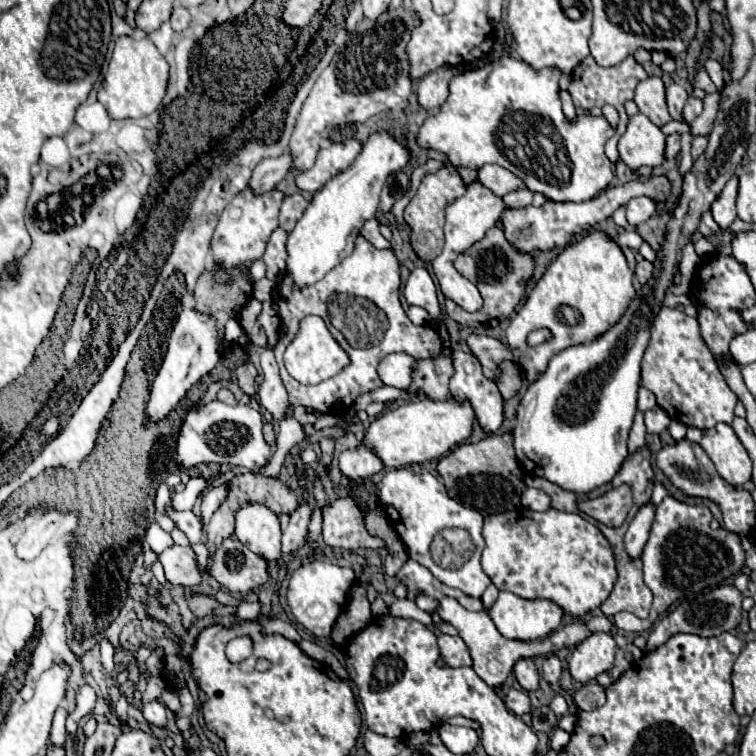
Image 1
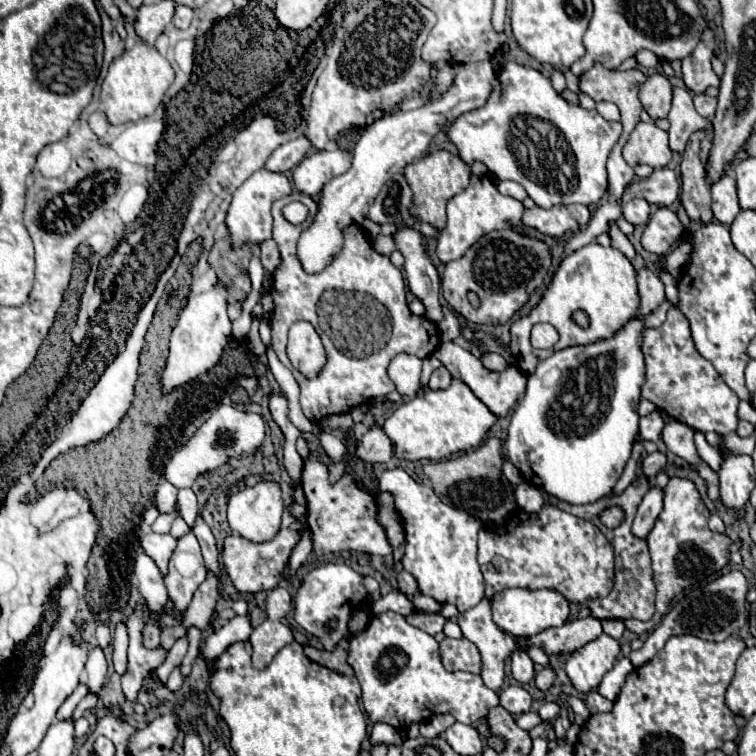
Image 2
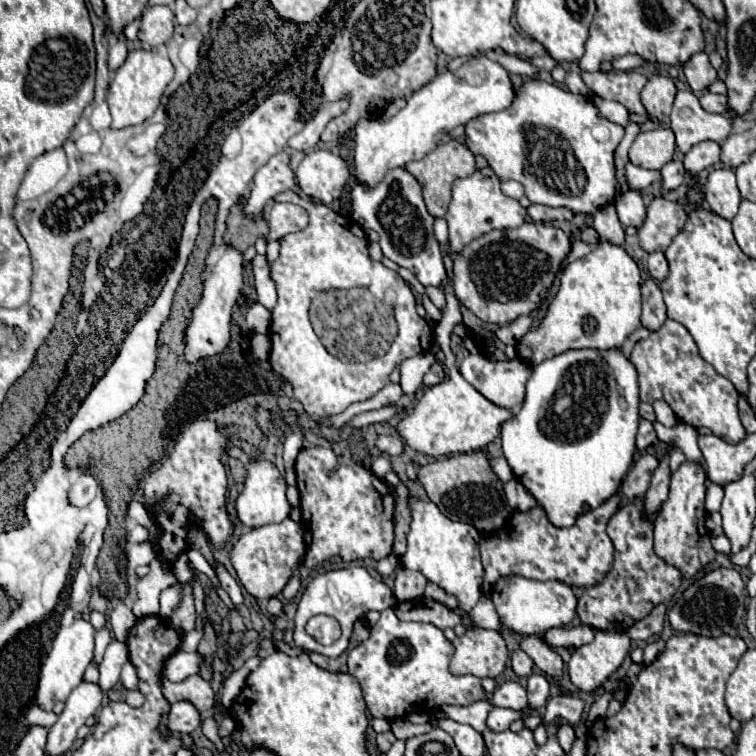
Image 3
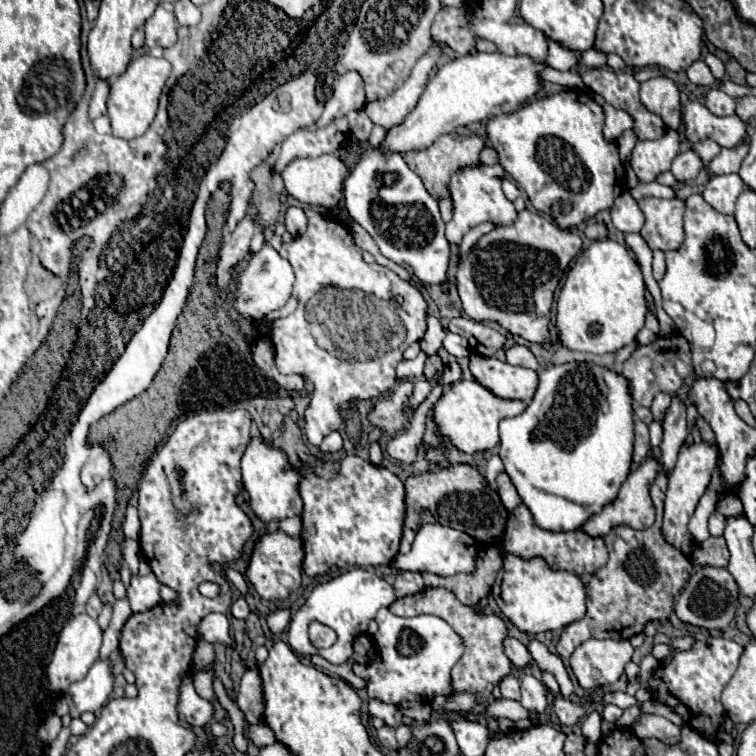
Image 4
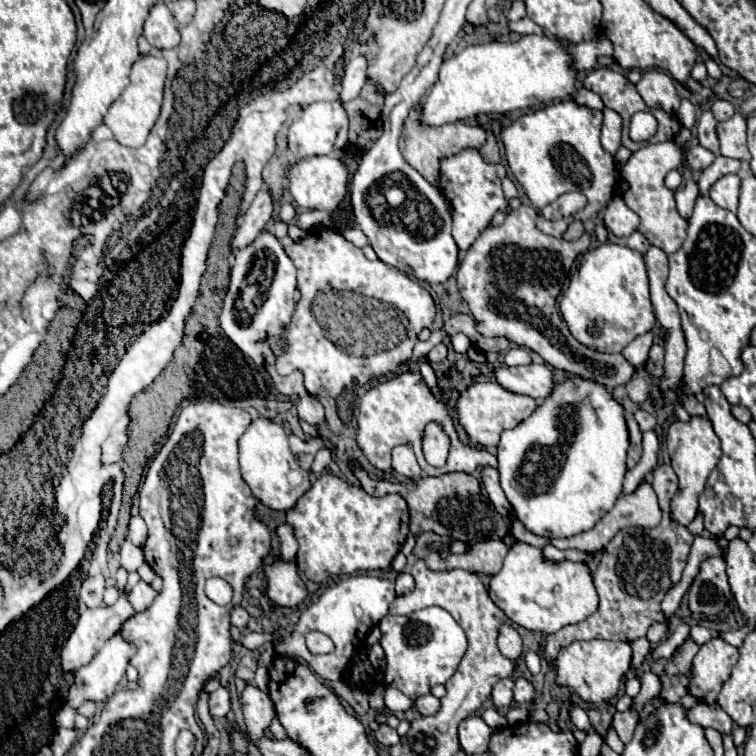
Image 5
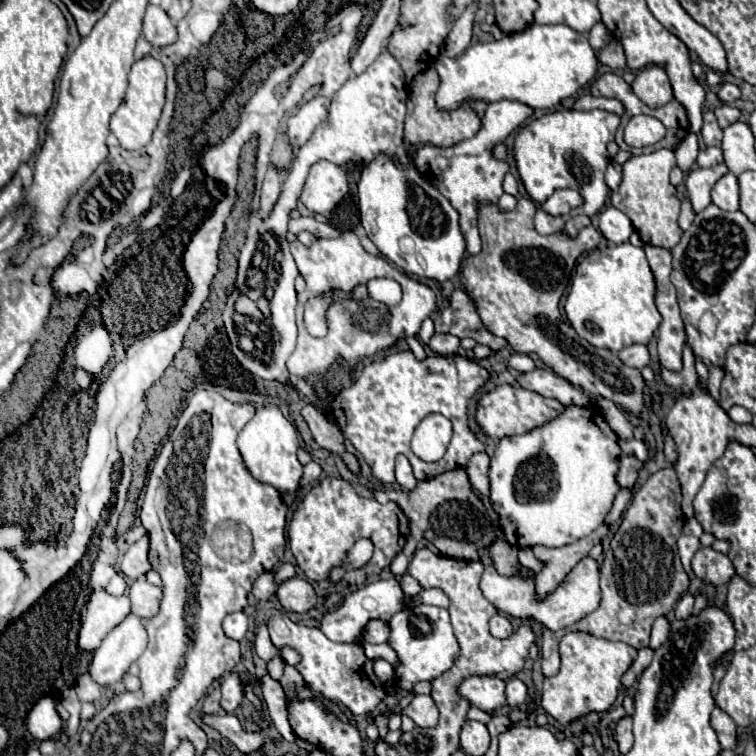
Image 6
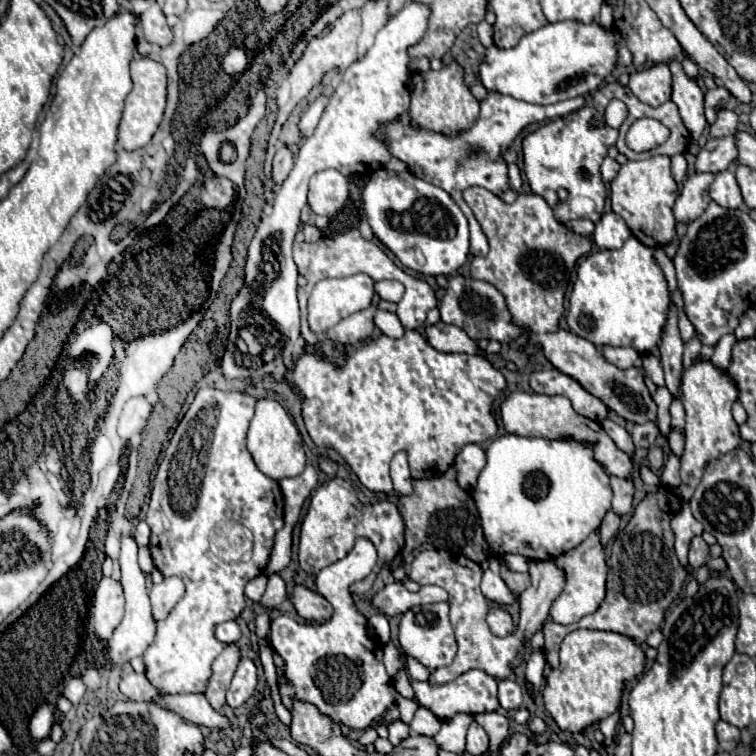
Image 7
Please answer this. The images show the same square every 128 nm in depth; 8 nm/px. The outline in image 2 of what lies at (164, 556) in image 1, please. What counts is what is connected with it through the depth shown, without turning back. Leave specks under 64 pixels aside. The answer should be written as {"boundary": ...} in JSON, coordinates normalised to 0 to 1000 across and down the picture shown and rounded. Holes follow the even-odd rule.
{"boundary":[[[251,704],[235,714],[235,722],[222,743],[222,757],[217,762],[222,788],[230,794],[228,812],[241,812],[249,804],[259,778],[270,770],[270,765],[270,738],[259,709]]]}

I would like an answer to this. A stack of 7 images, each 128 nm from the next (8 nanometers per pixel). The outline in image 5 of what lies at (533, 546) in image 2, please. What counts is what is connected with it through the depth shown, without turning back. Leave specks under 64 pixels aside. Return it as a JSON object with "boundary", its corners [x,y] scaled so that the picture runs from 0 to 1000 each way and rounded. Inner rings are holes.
{"boundary":[[[680,685],[680,688],[677,688],[675,712],[677,712],[677,714],[683,714],[683,717],[693,717],[693,720],[712,722],[712,725],[720,725],[720,722],[725,722],[725,720],[728,720],[728,712],[717,712],[717,709],[709,709],[709,706],[698,704],[698,701],[693,698],[693,693],[690,693],[685,685]]]}

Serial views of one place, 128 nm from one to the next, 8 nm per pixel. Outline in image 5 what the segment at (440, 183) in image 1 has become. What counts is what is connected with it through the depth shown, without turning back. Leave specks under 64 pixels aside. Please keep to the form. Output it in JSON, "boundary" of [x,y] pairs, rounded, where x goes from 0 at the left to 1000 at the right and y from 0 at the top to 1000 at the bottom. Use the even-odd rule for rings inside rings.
{"boundary":[[[556,143],[545,146],[545,153],[540,153],[532,175],[532,206],[534,212],[550,222],[571,246],[579,249],[579,235],[582,235],[582,214],[587,209],[595,209],[616,196],[635,196],[643,188],[643,175],[638,167],[619,167],[614,161],[603,164],[587,164],[582,169],[561,169],[556,164]]]}

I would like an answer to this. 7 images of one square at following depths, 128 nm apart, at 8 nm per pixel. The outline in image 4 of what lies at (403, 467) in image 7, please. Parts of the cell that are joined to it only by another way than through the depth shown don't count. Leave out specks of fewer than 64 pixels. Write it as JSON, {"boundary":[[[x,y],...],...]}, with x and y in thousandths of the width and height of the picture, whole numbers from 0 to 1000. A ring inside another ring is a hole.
{"boundary":[[[574,511],[571,519],[566,521],[566,526],[556,534],[556,540],[548,545],[548,556],[542,561],[542,566],[534,571],[534,574],[524,574],[519,579],[513,579],[513,587],[511,587],[511,598],[534,611],[534,614],[545,614],[550,608],[550,593],[558,582],[558,574],[561,574],[561,556],[571,540],[571,534],[582,526],[582,521],[587,519],[587,511]]]}

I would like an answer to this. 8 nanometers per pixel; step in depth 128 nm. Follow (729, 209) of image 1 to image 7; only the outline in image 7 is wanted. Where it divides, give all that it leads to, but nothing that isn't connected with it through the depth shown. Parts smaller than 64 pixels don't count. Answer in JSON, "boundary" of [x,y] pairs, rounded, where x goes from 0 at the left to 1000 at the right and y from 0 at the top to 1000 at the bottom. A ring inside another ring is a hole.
{"boundary":[[[958,225],[947,230],[947,238],[942,241],[939,249],[939,262],[958,275],[984,275],[981,257],[968,225]]]}

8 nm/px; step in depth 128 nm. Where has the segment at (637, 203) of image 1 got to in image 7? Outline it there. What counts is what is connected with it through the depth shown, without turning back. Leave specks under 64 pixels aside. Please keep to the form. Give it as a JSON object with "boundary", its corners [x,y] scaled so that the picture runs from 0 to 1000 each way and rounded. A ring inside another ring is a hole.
{"boundary":[[[802,280],[791,294],[788,294],[788,304],[783,310],[783,317],[794,325],[794,328],[820,328],[831,315],[836,312],[833,302],[828,299],[828,294],[815,286],[812,280]]]}

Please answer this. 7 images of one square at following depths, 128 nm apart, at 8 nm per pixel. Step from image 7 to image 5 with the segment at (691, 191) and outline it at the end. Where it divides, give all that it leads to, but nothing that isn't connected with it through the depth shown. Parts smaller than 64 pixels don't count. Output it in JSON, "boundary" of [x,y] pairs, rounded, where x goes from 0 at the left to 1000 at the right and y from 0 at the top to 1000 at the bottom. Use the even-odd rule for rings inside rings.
{"boundary":[[[950,204],[947,212],[944,212],[934,225],[929,225],[929,230],[926,230],[926,235],[923,235],[926,257],[937,257],[939,246],[942,246],[950,235],[955,235],[958,230],[976,228],[979,220],[981,220],[979,212],[974,212],[974,209],[960,209],[960,206],[952,206],[952,204]]]}

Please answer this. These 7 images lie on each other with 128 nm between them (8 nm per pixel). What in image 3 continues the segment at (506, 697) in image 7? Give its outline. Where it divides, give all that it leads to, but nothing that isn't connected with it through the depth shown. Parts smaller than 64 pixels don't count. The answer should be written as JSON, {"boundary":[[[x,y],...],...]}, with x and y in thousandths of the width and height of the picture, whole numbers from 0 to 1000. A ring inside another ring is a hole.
{"boundary":[[[704,892],[698,897],[698,937],[714,937],[728,921],[728,905],[720,892]],[[655,935],[646,946],[644,960],[653,968],[664,968],[672,963],[683,950],[693,950],[693,942],[677,942],[675,938]]]}

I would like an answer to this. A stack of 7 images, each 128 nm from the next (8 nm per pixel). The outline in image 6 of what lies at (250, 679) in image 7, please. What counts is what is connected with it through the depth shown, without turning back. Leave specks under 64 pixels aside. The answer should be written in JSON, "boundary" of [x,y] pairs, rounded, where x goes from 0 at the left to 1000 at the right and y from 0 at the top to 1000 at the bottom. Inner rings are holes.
{"boundary":[[[307,889],[302,894],[296,894],[294,899],[294,926],[291,926],[291,934],[307,944],[315,934],[317,934],[317,926],[323,921],[323,913],[320,913],[320,894],[315,889]]]}

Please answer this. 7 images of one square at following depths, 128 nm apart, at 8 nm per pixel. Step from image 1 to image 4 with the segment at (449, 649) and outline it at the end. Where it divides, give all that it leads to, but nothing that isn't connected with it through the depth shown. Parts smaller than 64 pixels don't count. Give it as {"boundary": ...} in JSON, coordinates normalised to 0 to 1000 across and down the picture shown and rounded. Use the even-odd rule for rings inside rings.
{"boundary":[[[563,778],[561,783],[553,783],[548,788],[537,788],[524,794],[516,807],[524,815],[556,815],[556,812],[571,812],[579,815],[585,820],[590,820],[601,836],[614,847],[614,865],[611,870],[601,878],[598,884],[598,907],[603,918],[611,915],[630,915],[632,918],[632,929],[640,929],[653,907],[675,889],[675,873],[667,865],[667,844],[669,844],[669,828],[664,823],[664,817],[659,817],[646,794],[638,791],[630,802],[611,802],[603,788],[598,788],[598,783],[587,780],[587,778]],[[627,804],[643,804],[640,812],[630,812]]]}

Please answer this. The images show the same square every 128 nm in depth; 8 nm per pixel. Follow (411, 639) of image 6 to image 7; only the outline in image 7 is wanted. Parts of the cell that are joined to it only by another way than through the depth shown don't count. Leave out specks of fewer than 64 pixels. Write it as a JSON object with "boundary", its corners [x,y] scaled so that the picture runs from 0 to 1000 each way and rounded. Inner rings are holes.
{"boundary":[[[590,796],[561,799],[532,812],[526,823],[526,852],[537,868],[550,870],[566,886],[577,886],[577,884],[598,878],[603,868],[603,847],[601,847],[601,836],[593,820],[593,799]]]}

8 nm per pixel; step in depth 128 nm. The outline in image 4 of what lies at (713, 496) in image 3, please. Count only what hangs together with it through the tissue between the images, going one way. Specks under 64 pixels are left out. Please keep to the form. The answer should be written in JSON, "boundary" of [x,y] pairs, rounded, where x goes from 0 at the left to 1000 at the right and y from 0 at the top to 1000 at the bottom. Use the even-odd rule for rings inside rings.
{"boundary":[[[960,653],[960,656],[952,656],[952,661],[947,664],[947,675],[958,683],[966,683],[966,680],[981,680],[981,667],[979,667],[979,659],[974,653]]]}

